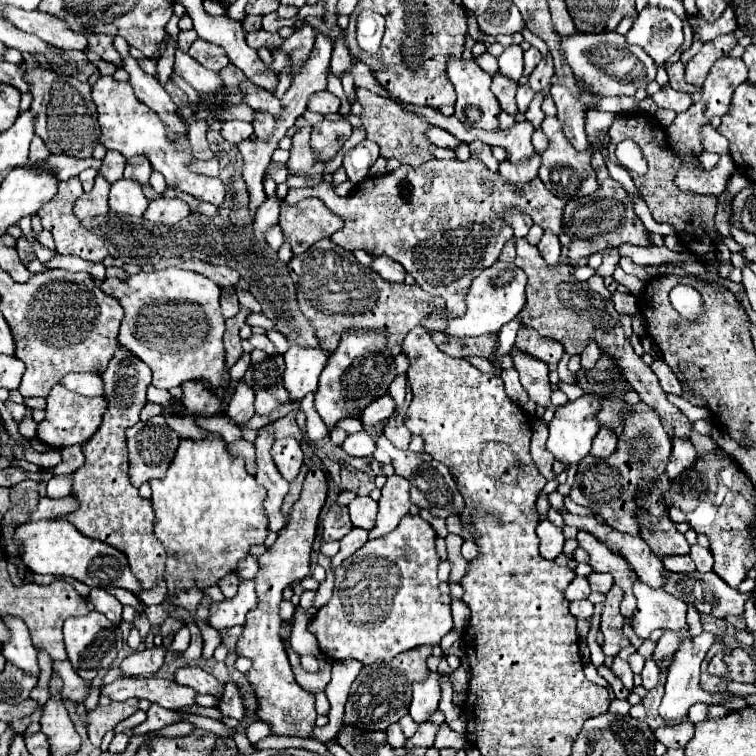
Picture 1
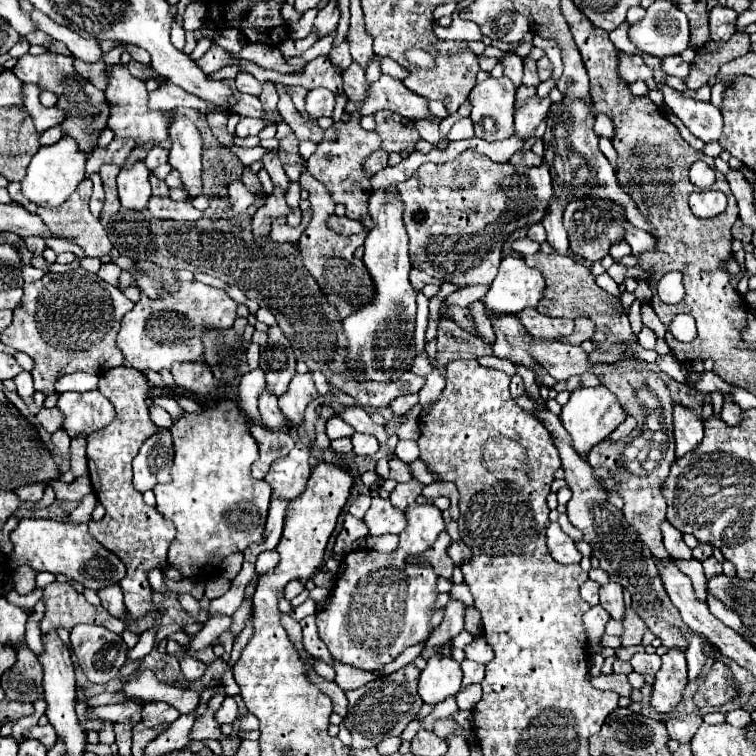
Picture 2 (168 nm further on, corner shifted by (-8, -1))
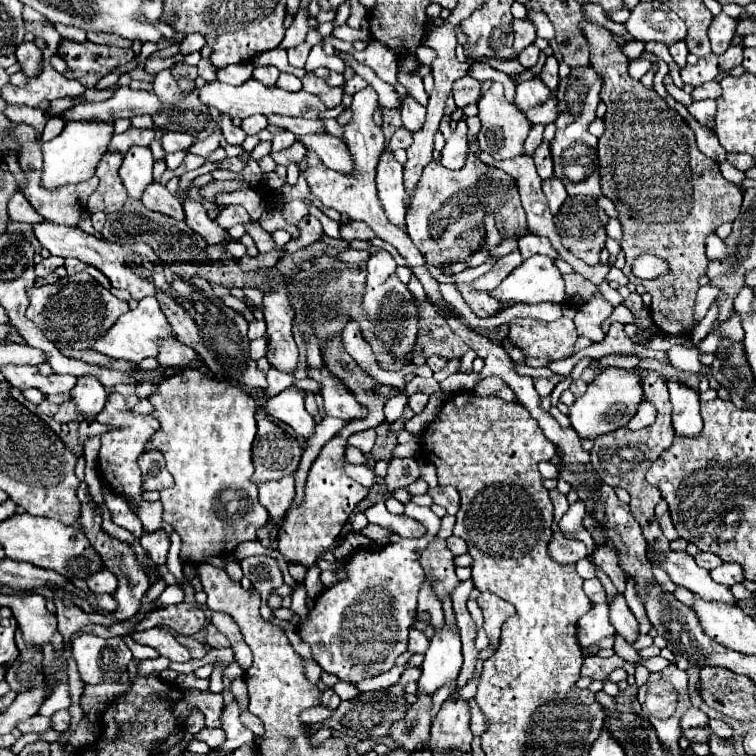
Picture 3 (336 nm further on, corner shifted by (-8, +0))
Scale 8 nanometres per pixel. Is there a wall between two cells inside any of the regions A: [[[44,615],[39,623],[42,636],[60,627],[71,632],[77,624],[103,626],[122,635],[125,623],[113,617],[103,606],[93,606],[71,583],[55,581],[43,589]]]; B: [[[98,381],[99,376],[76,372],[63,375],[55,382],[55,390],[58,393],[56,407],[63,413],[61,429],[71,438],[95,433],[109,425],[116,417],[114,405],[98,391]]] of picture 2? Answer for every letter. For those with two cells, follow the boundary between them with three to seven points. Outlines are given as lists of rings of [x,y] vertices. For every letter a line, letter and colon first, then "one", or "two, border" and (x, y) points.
A: one
B: two, border (97, 389), (93, 388), (85, 392), (66, 391), (58, 394)

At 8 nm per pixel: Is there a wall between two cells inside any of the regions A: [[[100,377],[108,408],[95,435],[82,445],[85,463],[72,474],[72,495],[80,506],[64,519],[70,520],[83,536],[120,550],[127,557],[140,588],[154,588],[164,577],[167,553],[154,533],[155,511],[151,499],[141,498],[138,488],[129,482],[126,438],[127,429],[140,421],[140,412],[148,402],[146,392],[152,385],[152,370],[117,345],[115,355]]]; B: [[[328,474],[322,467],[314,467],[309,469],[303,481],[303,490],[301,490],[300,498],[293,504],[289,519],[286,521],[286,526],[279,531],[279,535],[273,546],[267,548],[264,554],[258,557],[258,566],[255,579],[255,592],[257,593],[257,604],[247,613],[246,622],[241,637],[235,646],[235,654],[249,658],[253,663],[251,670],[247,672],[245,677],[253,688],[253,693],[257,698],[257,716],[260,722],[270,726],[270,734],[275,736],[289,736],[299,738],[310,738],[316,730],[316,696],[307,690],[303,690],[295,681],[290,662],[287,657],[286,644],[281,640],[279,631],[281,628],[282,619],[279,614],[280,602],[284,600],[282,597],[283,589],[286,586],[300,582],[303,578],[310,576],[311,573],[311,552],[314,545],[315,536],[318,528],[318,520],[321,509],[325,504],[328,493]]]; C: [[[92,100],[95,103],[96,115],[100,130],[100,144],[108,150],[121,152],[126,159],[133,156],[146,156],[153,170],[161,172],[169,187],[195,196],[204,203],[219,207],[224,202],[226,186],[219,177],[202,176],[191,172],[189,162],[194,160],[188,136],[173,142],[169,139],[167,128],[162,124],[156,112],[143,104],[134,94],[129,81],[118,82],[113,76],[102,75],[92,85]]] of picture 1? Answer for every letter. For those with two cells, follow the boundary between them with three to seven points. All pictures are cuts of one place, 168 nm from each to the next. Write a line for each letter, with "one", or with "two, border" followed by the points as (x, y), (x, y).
A: one
B: one
C: one

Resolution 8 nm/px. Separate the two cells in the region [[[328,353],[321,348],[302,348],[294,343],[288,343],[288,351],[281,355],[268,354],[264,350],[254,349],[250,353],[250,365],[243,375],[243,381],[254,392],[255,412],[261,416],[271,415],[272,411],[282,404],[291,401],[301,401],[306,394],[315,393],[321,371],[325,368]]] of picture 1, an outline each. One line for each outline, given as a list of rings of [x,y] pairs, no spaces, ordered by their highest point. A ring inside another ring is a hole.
[[[288,343],[288,351],[284,354],[283,386],[292,401],[299,402],[306,394],[315,393],[327,360],[328,353],[321,348],[302,348]]]
[[[258,349],[250,353],[250,365],[242,379],[254,392],[257,414],[271,415],[277,407],[292,401],[283,386],[284,368],[284,355],[272,355]]]

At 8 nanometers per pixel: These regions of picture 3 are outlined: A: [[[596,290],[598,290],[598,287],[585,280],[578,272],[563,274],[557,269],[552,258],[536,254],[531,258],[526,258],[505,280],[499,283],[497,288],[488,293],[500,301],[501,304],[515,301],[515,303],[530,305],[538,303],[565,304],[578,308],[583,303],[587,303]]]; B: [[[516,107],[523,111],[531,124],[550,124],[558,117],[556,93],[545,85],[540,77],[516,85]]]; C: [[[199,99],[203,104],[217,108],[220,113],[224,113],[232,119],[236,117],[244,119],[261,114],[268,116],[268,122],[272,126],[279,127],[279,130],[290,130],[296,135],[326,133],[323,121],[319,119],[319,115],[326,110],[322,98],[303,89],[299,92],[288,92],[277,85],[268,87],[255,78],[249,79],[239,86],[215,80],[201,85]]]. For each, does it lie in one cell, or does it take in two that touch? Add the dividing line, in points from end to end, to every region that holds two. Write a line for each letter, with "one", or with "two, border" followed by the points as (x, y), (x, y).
A: two, border (563, 274), (562, 280), (566, 295), (564, 303)
B: two, border (553, 92), (542, 103), (533, 105), (523, 111)
C: two, border (268, 116), (270, 114), (280, 114), (318, 119)

